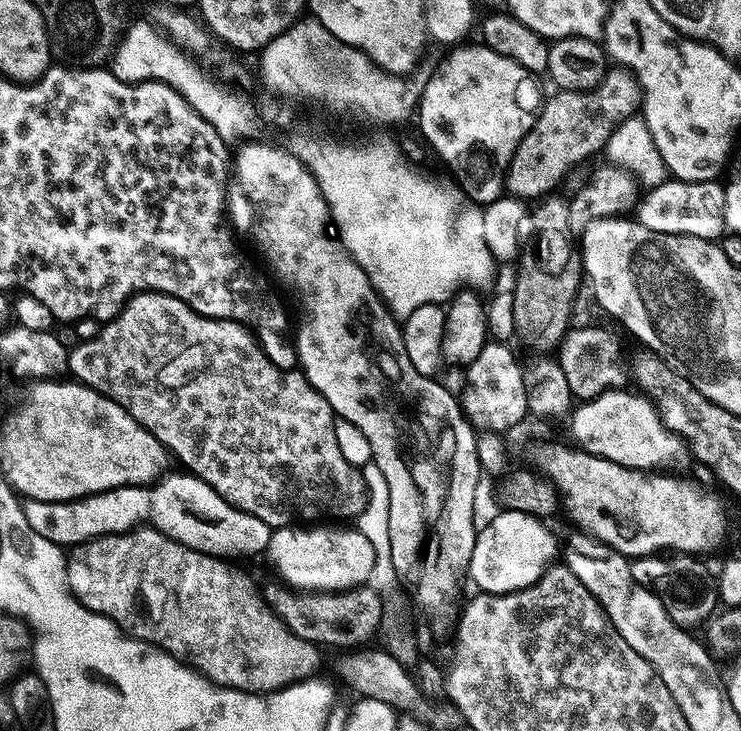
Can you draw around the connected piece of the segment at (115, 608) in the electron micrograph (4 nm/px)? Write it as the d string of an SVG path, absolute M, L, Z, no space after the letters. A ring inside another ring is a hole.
M141 526L132 529L130 532L119 534L98 536L91 540L75 545L67 553L68 558L68 579L72 581L72 593L89 608L95 612L100 612L104 616L112 619L119 628L124 629L130 636L136 636L139 640L145 640L148 644L158 644L165 648L172 656L179 656L185 661L191 662L199 671L203 672L208 679L215 684L223 684L226 688L241 688L244 692L275 692L277 688L287 688L290 684L292 674L296 672L296 656L288 654L288 644L296 644L290 634L294 630L288 628L288 623L284 617L276 613L276 609L268 603L265 593L260 593L260 588L243 572L240 568L235 568L235 563L227 559L212 556L210 553L200 553L191 549L190 546L179 544L170 539L166 534L162 534L158 529Z

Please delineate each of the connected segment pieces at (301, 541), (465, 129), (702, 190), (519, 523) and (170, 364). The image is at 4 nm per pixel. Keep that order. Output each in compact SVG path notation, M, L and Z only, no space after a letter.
M352 526L332 527L336 528L300 528L297 532L292 528L280 528L269 535L266 555L277 574L289 584L289 589L301 588L301 593L319 594L367 585L370 570L374 570L377 545L372 545L366 533L348 528Z
M475 43L454 49L445 58L444 64L438 65L432 77L425 82L420 92L420 132L428 139L429 146L440 155L441 162L452 171L459 191L469 201L488 204L499 198L500 191L505 191L509 164L523 136L536 121L542 100L532 81L535 80L533 73L518 66L518 62L502 58L502 54L485 48L483 43Z
M668 178L657 187L660 192L653 188L645 200L643 197L639 201L638 219L641 224L666 234L690 234L710 241L715 241L725 231L724 190L719 183Z
M502 512L477 531L467 575L481 593L503 594L529 587L555 561L556 536L536 518L526 512Z
M138 292L121 309L114 319L107 321L101 327L98 338L82 340L68 353L68 372L79 383L100 392L106 398L118 402L126 414L130 414L143 428L150 430L158 442L162 442L173 457L176 456L185 464L183 466L194 476L203 479L210 487L235 508L257 516L260 520L275 521L276 512L272 507L277 504L284 508L289 504L297 508L304 516L333 516L333 521L348 522L351 516L360 516L368 504L368 484L359 467L351 464L342 456L342 449L338 447L338 438L334 438L334 413L331 406L313 384L311 384L300 370L285 370L264 353L255 335L244 325L235 320L216 320L213 316L198 314L186 302L161 292Z

